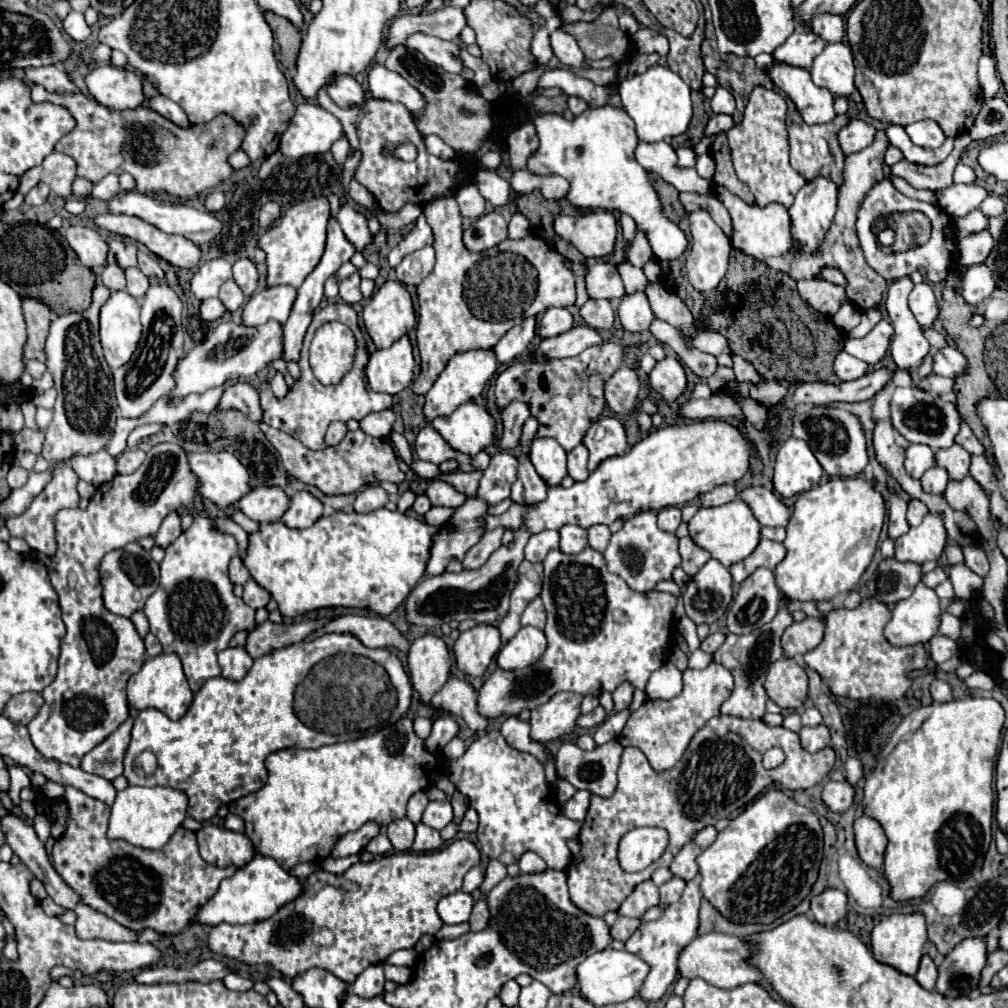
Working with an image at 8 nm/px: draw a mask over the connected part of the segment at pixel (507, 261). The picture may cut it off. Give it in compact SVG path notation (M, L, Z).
M453 196L433 200L425 204L423 214L427 218L427 224L433 228L433 248L435 248L435 268L433 272L417 286L417 304L419 304L419 322L417 322L417 348L421 356L421 374L413 382L415 394L427 394L437 376L445 370L449 358L453 358L457 352L469 352L469 350L491 350L505 332L513 328L513 324L521 322L527 316L537 316L545 308L551 306L573 306L575 304L575 272L565 266L565 256L559 254L553 246L549 246L543 238L537 236L525 236L519 240L503 240L497 244L497 248L491 248L489 252L469 252L463 244L462 216L457 202Z

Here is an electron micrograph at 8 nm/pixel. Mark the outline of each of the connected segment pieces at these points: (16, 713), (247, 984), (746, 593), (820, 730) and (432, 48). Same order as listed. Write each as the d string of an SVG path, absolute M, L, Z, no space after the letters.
M21 692L21 694L13 696L13 698L7 702L3 714L5 714L9 720L13 720L13 722L29 724L29 720L35 718L35 714L37 714L37 710L39 710L41 704L43 704L41 694L37 694L37 692Z
M229 972L229 976L223 978L223 984L225 984L229 990L249 990L249 988L253 986L253 980L251 980L251 978L241 978L239 974Z
M757 568L747 580L741 582L733 604L727 612L727 630L731 634L749 634L777 614L779 588L775 574L769 568Z
M819 724L815 728L801 728L801 746L807 752L819 752L831 744L831 734L825 724Z
M415 32L413 36L409 36L409 40L403 42L403 46L409 50L421 52L429 62L445 68L447 72L459 74L463 68L463 64L457 58L457 54L459 54L457 42L447 42L437 36L429 36L425 32Z

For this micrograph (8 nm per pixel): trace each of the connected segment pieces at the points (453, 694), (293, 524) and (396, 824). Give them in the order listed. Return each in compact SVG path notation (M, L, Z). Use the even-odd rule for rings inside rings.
M449 676L445 686L433 694L431 706L461 716L473 730L483 730L487 720L477 712L477 690L463 678Z
M297 492L291 496L291 504L287 512L279 518L289 528L309 528L313 526L323 514L323 504L311 496L309 492Z
M409 818L393 820L387 826L387 836L389 836L395 850L399 850L399 852L409 850L413 846L413 840L415 840L415 824Z

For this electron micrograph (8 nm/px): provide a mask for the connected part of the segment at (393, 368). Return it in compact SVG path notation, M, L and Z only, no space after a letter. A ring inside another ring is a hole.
M407 336L399 338L391 348L375 350L365 368L369 386L375 392L399 394L413 380L413 348Z

